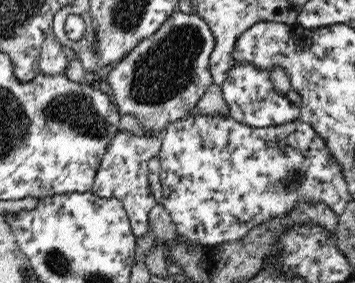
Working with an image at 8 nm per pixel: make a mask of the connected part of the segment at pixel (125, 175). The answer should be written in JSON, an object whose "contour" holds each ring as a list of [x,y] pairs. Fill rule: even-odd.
{"contour":[[[120,129],[107,146],[91,191],[97,197],[115,197],[124,205],[131,231],[136,237],[143,237],[150,229],[149,211],[158,202],[152,195],[147,194],[150,185],[148,161],[160,152],[163,141],[163,132],[157,135],[149,133],[129,133],[128,129]]]}

